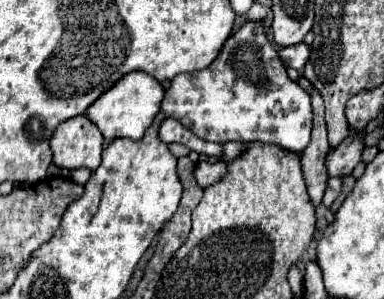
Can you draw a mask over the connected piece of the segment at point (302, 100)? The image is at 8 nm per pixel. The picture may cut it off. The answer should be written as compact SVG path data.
M256 24L236 30L206 70L178 74L166 90L162 112L182 122L198 138L218 144L258 140L302 154L312 136L310 94L288 78L276 46Z

